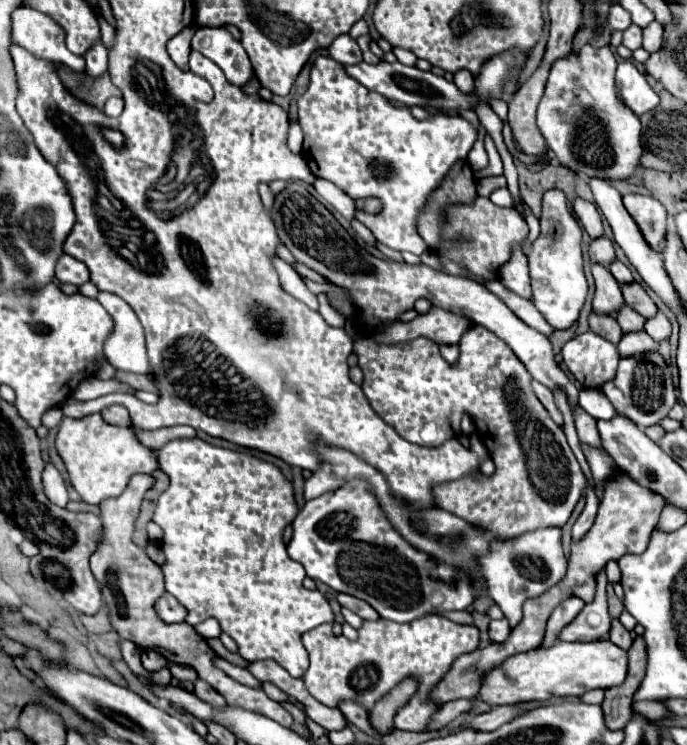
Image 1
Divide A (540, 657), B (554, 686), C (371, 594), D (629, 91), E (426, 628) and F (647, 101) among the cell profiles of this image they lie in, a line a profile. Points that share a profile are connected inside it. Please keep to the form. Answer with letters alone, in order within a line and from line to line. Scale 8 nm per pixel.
A B
C
D F
E

